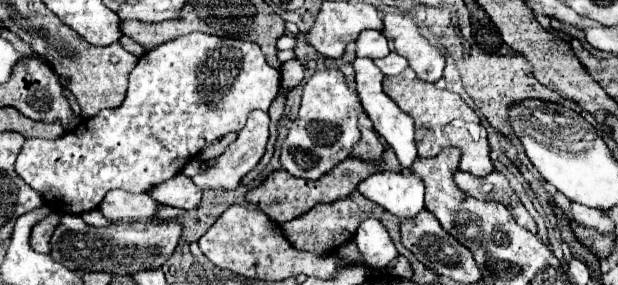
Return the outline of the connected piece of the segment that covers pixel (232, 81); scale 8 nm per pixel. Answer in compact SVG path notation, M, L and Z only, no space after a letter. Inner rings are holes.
M186 34L140 56L130 74L128 94L122 106L102 110L98 116L82 120L76 130L58 140L26 140L16 160L16 172L28 186L40 192L56 212L82 214L94 210L106 192L122 188L126 192L148 192L160 182L176 176L198 152L228 132L240 132L252 110L268 112L280 92L280 72L264 60L258 44L210 34Z

